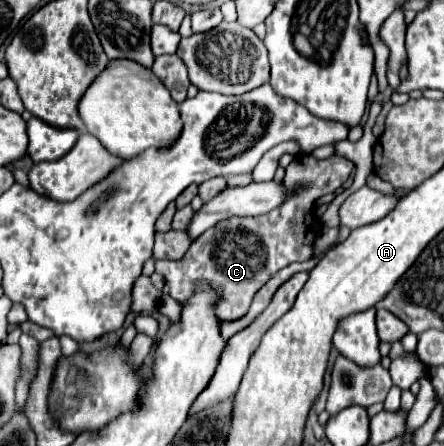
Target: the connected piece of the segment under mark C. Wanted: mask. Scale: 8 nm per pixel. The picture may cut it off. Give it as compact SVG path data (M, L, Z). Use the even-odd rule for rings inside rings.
M298 155L284 175L284 187L288 187L288 199L276 209L260 217L234 217L216 223L192 241L190 249L180 261L156 259L156 273L160 273L170 287L170 295L186 303L196 291L198 281L206 281L218 295L216 315L222 321L244 317L252 297L258 289L282 267L294 261L306 261L312 257L312 243L318 237L318 223L314 217L314 201L326 193L334 193L352 171L354 163L346 157L332 155L324 161L312 155Z

